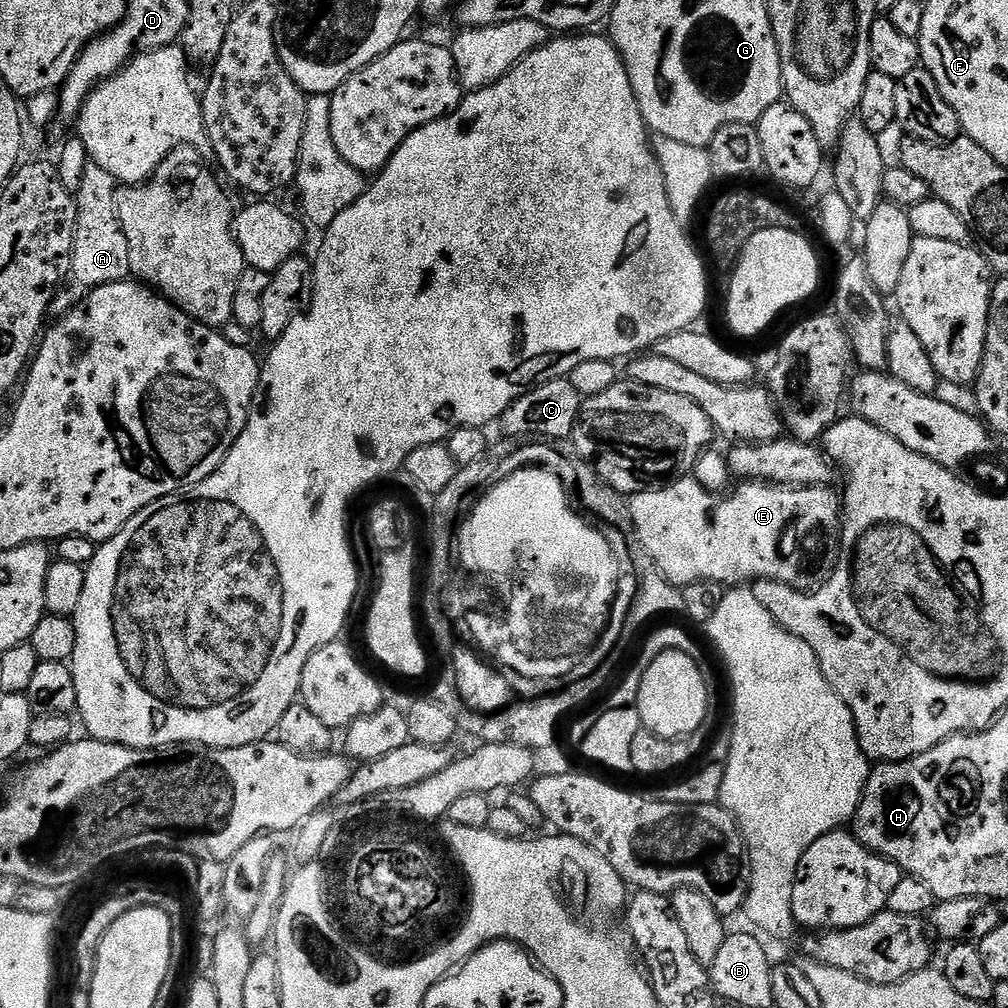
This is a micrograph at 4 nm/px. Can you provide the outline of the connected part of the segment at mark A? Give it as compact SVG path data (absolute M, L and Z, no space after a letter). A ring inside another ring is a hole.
M89 162L86 174L82 174L82 182L74 192L76 237L72 251L71 275L74 280L76 276L77 282L85 284L85 289L88 290L126 280L130 276L130 250L116 213L117 187L118 181L110 174L106 174L102 166Z

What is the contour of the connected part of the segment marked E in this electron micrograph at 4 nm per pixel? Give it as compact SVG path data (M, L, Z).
M681 478L663 488L635 493L628 500L628 509L634 518L635 539L648 555L645 557L677 586L700 580L725 586L776 580L791 588L811 589L806 540L810 534L837 527L842 516L841 497L828 486L794 488L763 482L740 482L735 486L736 493L728 496L707 492L698 481Z

